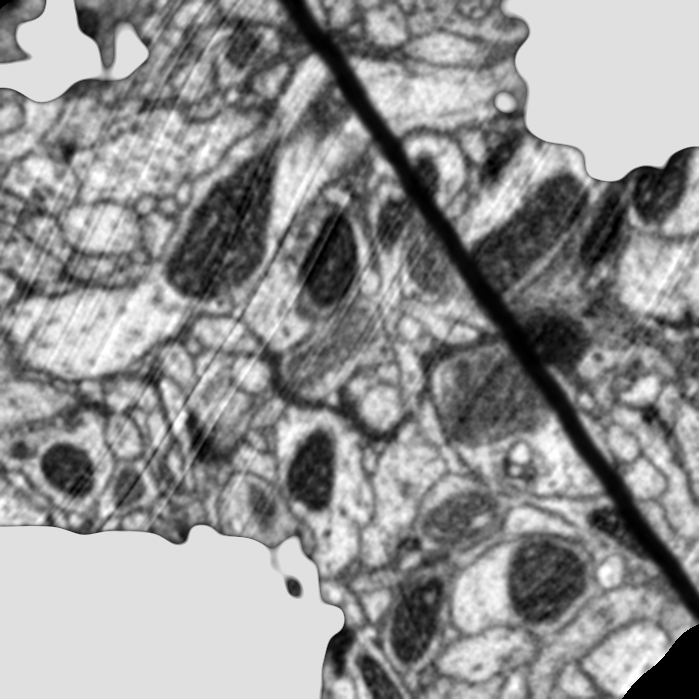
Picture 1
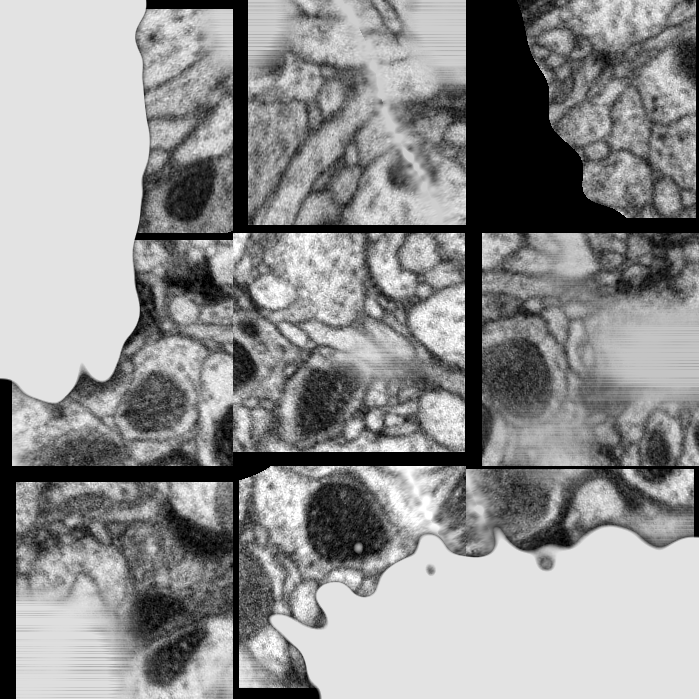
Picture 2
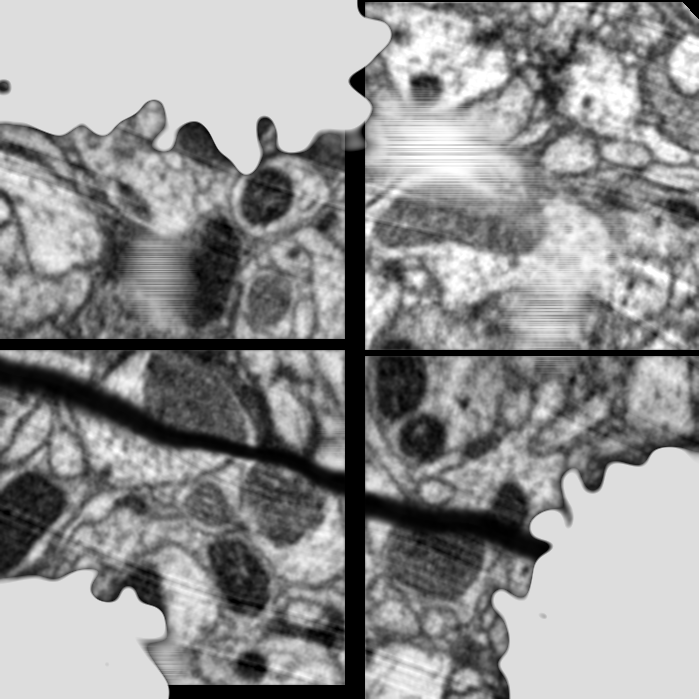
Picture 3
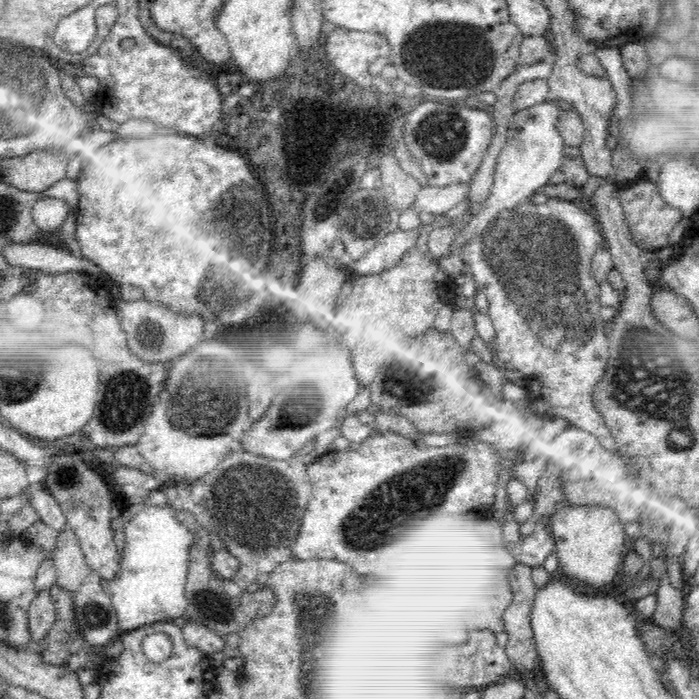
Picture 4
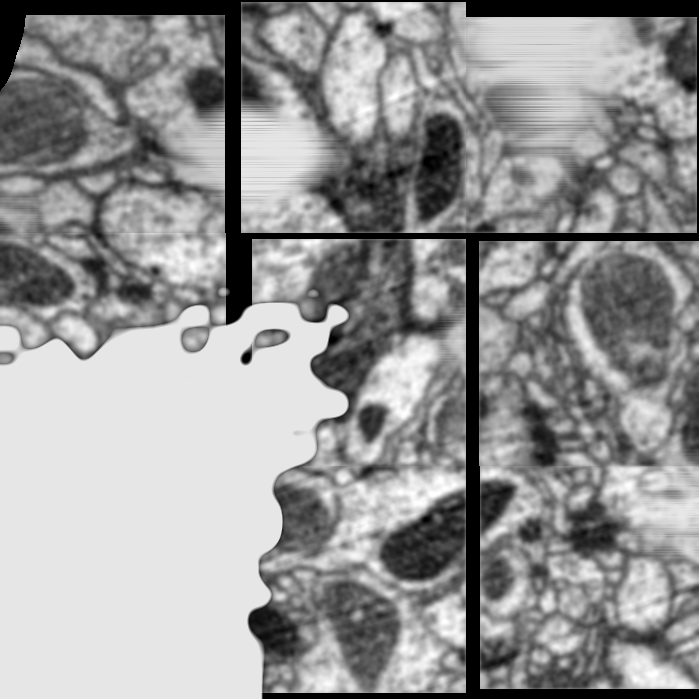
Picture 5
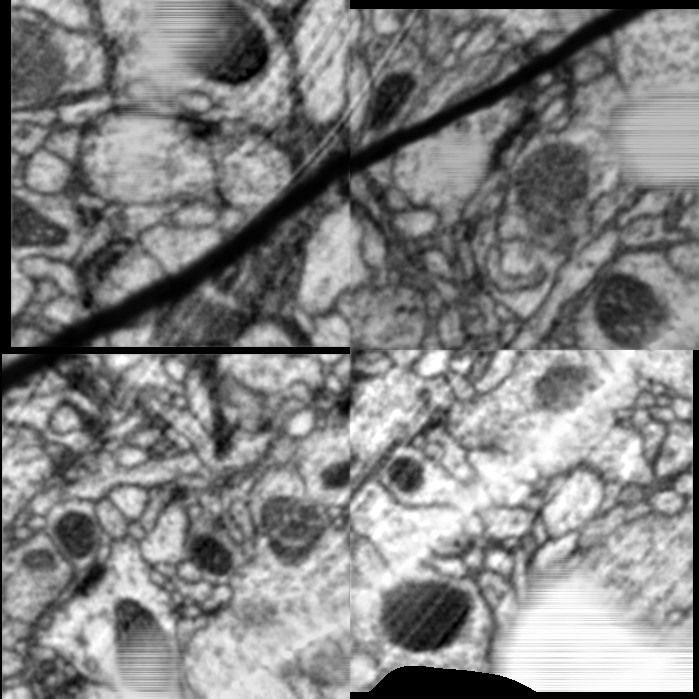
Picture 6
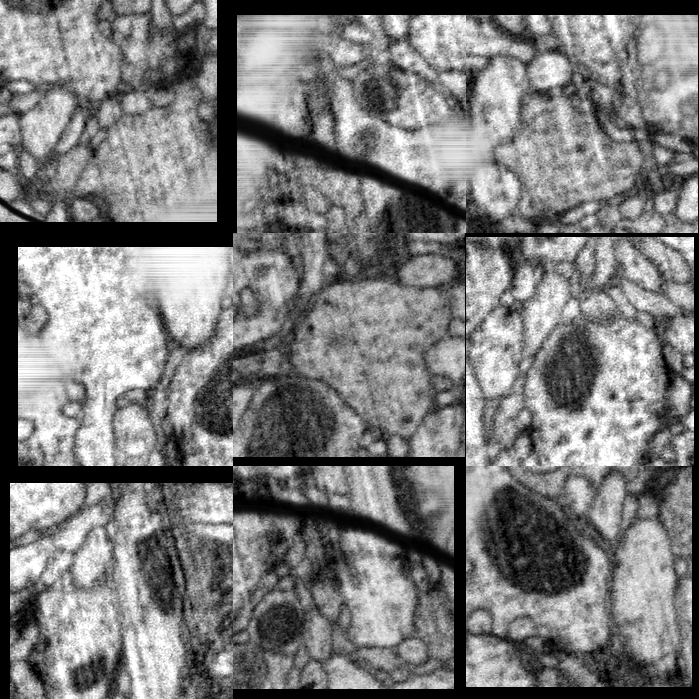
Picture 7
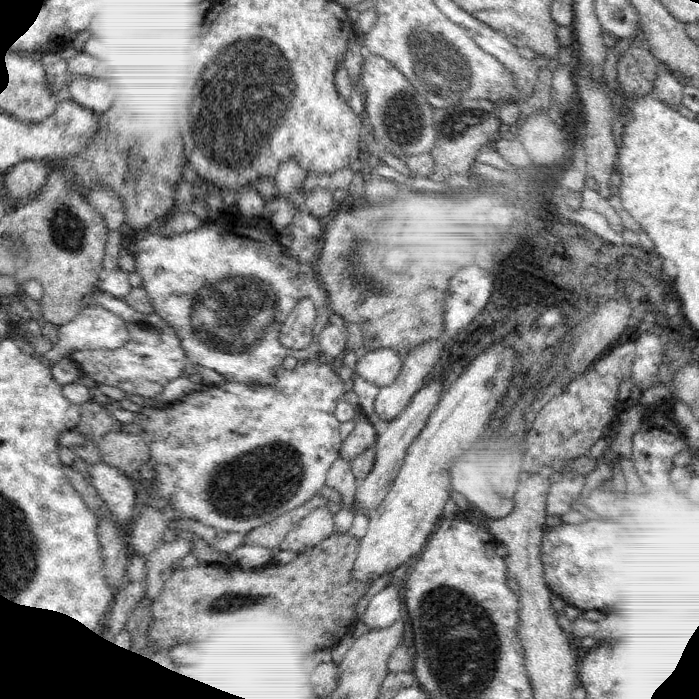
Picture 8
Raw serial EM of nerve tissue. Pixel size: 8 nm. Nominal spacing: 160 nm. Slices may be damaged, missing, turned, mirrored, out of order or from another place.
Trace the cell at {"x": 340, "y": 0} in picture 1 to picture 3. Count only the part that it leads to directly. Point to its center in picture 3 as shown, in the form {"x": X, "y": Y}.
{"x": 385, "y": 103}

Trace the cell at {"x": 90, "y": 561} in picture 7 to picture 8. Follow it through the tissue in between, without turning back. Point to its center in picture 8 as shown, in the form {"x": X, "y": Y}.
{"x": 551, "y": 656}

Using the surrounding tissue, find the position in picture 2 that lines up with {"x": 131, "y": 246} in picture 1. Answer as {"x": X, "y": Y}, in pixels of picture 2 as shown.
{"x": 414, "y": 406}

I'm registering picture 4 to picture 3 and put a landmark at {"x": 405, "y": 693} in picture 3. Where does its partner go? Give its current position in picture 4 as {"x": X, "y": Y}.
{"x": 142, "y": 584}

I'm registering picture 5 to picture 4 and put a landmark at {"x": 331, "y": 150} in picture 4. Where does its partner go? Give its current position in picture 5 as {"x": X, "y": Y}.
{"x": 424, "y": 180}

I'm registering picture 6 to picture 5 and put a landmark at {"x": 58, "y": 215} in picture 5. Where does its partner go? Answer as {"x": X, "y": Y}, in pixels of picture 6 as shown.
{"x": 51, "y": 149}

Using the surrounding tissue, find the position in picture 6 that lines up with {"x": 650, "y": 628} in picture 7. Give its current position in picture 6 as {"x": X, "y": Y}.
{"x": 319, "y": 122}

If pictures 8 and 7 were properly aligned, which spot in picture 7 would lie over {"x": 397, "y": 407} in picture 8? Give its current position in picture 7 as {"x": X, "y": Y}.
{"x": 488, "y": 46}

